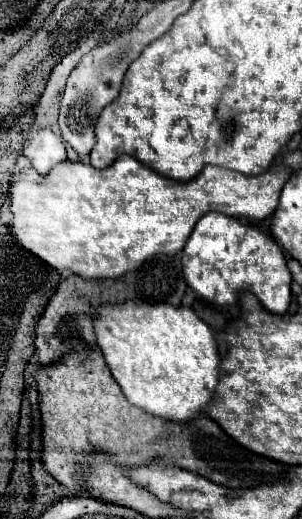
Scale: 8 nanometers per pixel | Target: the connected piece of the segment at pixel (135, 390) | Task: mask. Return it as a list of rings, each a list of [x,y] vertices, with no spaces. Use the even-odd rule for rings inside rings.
[[[125,301],[117,305],[99,305],[93,323],[103,359],[133,405],[165,419],[187,421],[201,413],[213,399],[215,385],[219,381],[219,353],[211,329],[193,313],[193,309],[183,305],[173,307],[169,303],[147,305]]]

